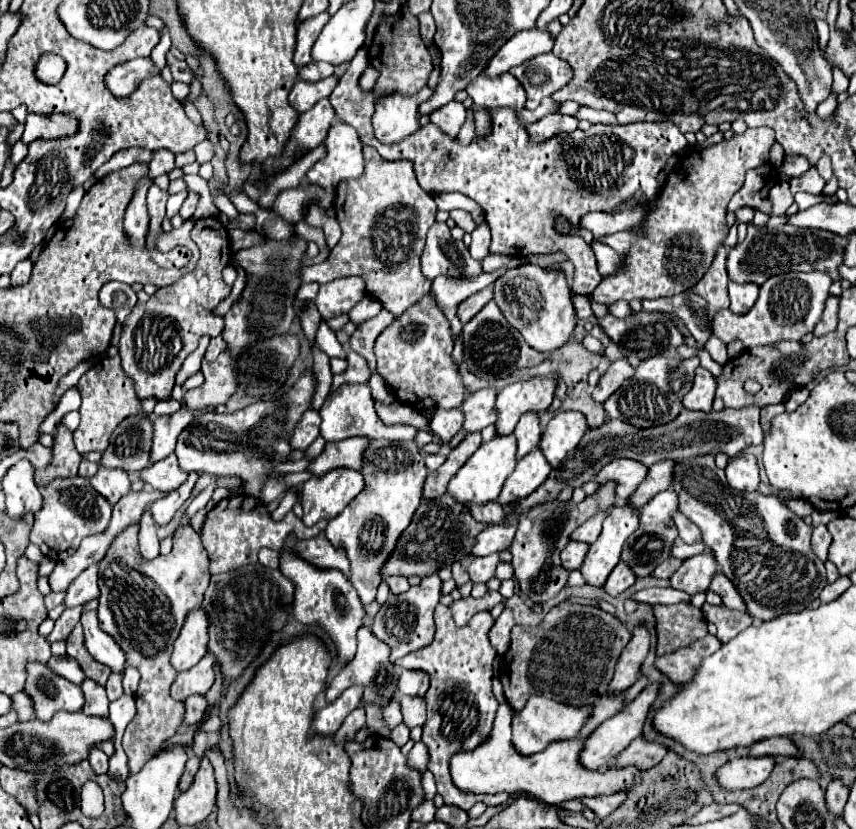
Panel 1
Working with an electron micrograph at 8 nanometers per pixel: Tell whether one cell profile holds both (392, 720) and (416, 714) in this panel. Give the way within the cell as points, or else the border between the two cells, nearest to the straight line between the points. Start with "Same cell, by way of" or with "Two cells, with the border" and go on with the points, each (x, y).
Two cells, with the border (398, 696), (401, 702), (403, 723)

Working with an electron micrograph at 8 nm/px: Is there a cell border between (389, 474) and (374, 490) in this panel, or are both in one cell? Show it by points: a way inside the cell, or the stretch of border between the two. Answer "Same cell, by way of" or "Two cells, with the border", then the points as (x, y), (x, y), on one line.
Same cell, by way of (386, 486)

